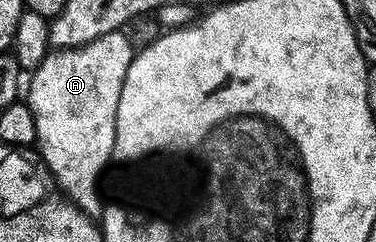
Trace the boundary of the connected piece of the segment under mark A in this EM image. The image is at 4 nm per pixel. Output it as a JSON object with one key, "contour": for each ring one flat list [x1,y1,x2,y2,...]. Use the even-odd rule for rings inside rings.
{"contour":[[124,31,103,34,103,38,95,38,95,42,87,42,78,48,63,48,50,51,37,68,32,69,27,80,27,103,31,114,35,114,35,130,37,131,36,151,39,159,53,176,53,181,64,192,66,198,80,212,94,218,103,212,101,200,101,175,105,167,110,167,115,146,115,122,119,110,119,94,123,94,123,78,127,78,127,70,135,55,135,47,125,37]]}

